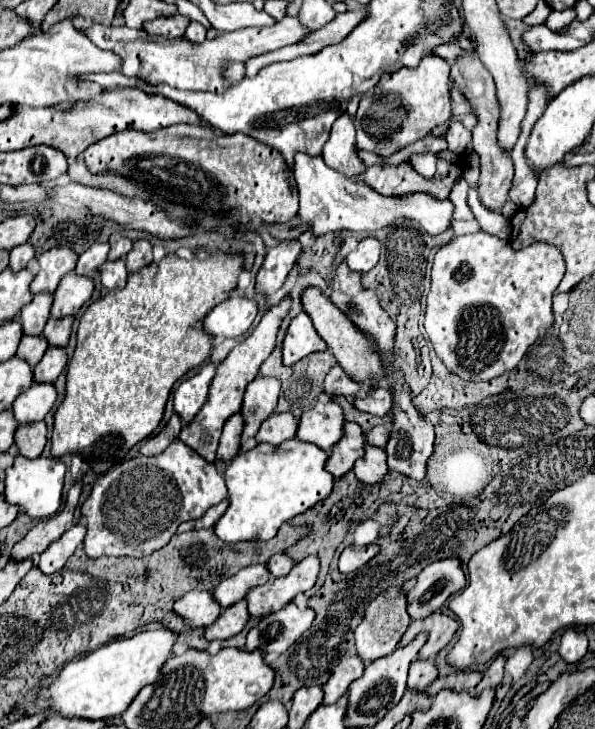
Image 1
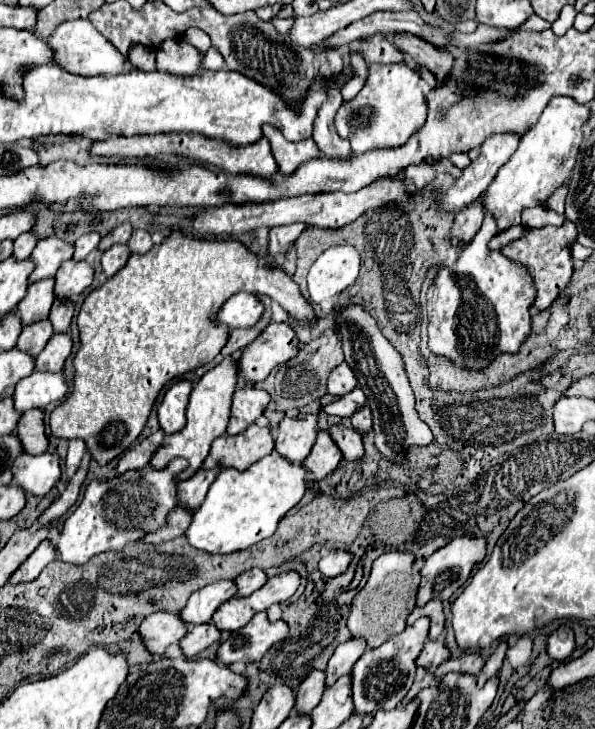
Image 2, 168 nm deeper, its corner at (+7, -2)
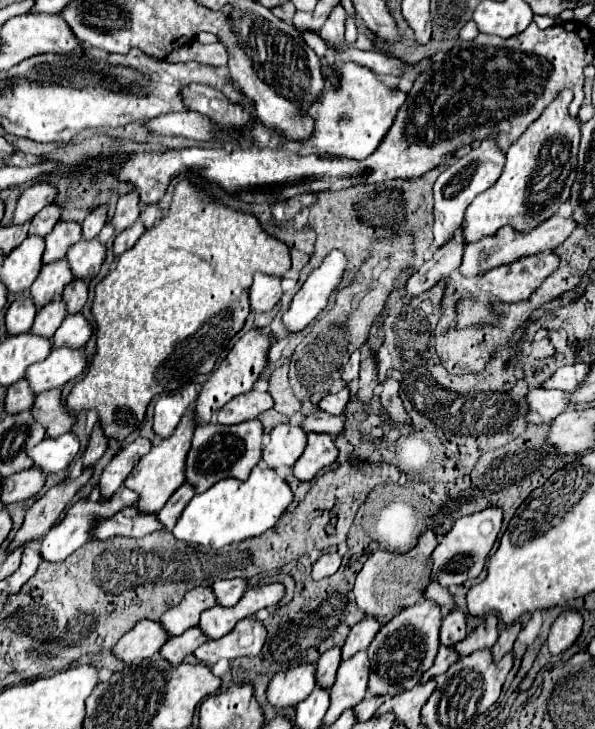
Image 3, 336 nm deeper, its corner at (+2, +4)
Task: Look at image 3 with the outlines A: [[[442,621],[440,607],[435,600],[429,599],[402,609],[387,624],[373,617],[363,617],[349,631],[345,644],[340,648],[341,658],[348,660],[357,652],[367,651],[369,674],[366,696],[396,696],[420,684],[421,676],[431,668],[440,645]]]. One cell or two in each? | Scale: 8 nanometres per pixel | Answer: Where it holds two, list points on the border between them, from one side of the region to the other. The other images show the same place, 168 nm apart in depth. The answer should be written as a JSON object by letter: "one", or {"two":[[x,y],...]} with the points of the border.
{"A":{"two":[[382,624],[374,637],[366,650]]}}

